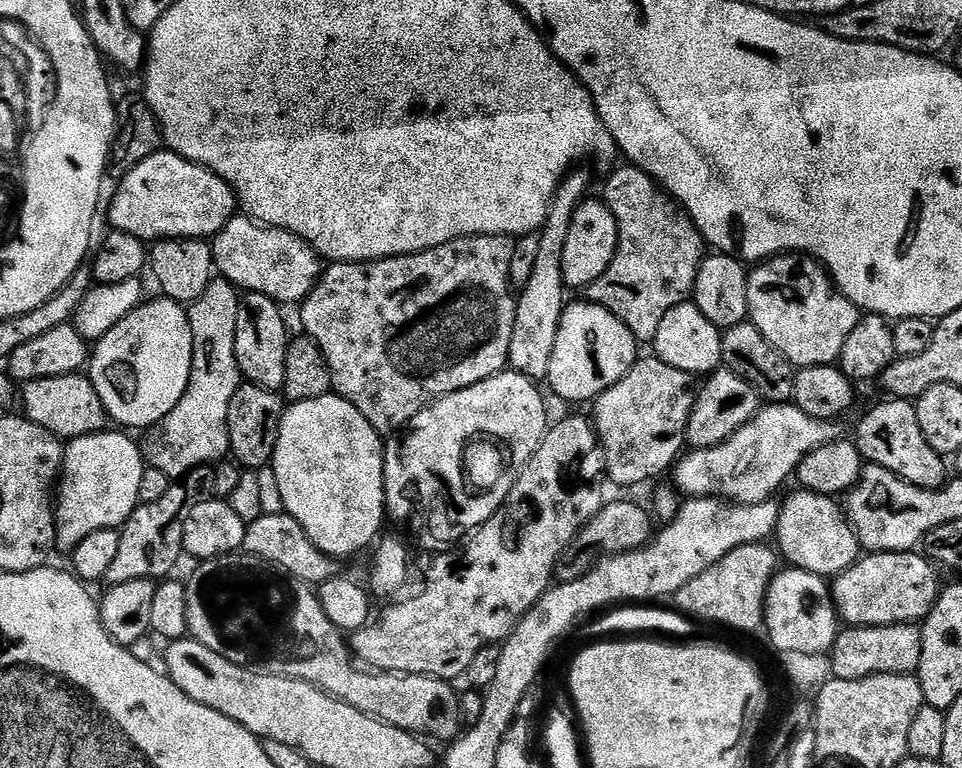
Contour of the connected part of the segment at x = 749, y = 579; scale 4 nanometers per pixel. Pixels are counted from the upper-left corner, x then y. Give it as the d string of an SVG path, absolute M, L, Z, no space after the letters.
M767 543L738 546L730 550L730 554L722 558L722 562L714 562L710 570L698 574L694 582L686 582L686 586L676 592L675 611L696 622L709 620L712 624L725 624L740 632L761 631L766 594L778 571L776 560L778 561L777 549Z

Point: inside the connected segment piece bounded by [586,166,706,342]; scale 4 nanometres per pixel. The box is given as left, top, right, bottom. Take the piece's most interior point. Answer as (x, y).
(655, 267)

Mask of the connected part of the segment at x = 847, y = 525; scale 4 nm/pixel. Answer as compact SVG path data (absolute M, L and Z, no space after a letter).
M796 490L793 496L782 500L774 544L779 555L783 559L785 556L791 567L825 578L835 578L860 559L860 539L856 537L845 509L836 504L839 503L831 496L819 496L803 490Z

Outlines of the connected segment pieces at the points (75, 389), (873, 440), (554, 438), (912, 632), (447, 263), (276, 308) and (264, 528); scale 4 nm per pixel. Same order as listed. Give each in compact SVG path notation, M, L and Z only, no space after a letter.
M84 374L29 380L22 388L22 404L23 400L22 415L65 442L105 431L110 424L106 406L102 406L102 398L98 398L98 390L94 390L91 379Z
M884 398L881 404L874 405L861 418L854 443L867 463L882 466L914 486L942 488L946 483L945 457L939 456L926 442L926 438L922 438L922 426L918 426L916 406L911 400Z
M587 415L568 416L565 420L560 420L551 425L544 440L538 446L536 453L530 458L530 462L522 470L518 482L510 490L510 494L496 513L493 514L479 530L471 533L472 541L464 548L464 553L457 560L451 560L448 556L440 556L428 568L428 573L424 576L424 589L417 596L412 596L409 600L397 599L393 608L388 608L380 616L380 621L369 623L367 626L359 628L357 632L351 633L350 648L354 653L355 659L361 665L367 666L372 670L382 672L405 672L406 674L422 674L423 676L433 676L439 680L456 682L456 679L463 677L467 673L470 662L474 662L474 654L486 646L496 646L508 639L509 634L515 630L516 623L519 622L542 598L542 594L553 587L556 575L556 565L560 563L560 557L564 551L572 544L572 540L580 532L585 524L588 524L604 508L606 497L599 492L592 484L587 484L580 475L588 468L588 459L598 452L598 441L596 439L596 425L592 423Z
M891 624L890 626L845 627L836 636L830 653L831 675L837 680L857 680L878 674L919 673L922 662L922 631L916 624Z
M467 236L461 240L451 240L437 248L431 248L425 252L415 252L409 256L388 256L384 260L363 260L361 264L329 263L327 267L321 271L320 281L316 283L309 296L299 305L298 311L300 311L300 320L304 323L303 331L320 347L322 354L326 358L326 366L330 370L330 378L332 379L332 392L342 397L346 402L350 402L350 406L354 406L358 410L358 414L362 414L362 418L366 418L366 422L370 422L370 426L374 426L376 432L381 434L392 432L388 434L396 434L407 428L408 423L411 422L423 408L429 408L435 400L440 400L444 396L454 394L458 390L466 390L486 378L496 376L498 373L505 371L505 369L509 367L508 355L510 354L510 338L514 338L514 322L516 321L517 297L514 295L514 289L510 283L510 258L514 258L515 249L516 240L510 236Z
M244 292L240 297L238 306L238 330L234 334L234 354L238 358L240 375L247 383L257 384L263 388L268 388L272 392L280 392L284 387L286 378L286 350L290 333L288 333L288 324L284 321L281 305L272 300L266 294L257 292Z
M284 512L270 514L269 516L257 515L256 521L251 521L246 530L243 551L249 556L256 556L259 560L265 560L273 569L281 568L281 573L287 574L291 579L301 580L304 584L319 586L331 580L337 575L337 561L331 556L322 554L306 538L306 530L298 526L298 522L293 516Z

